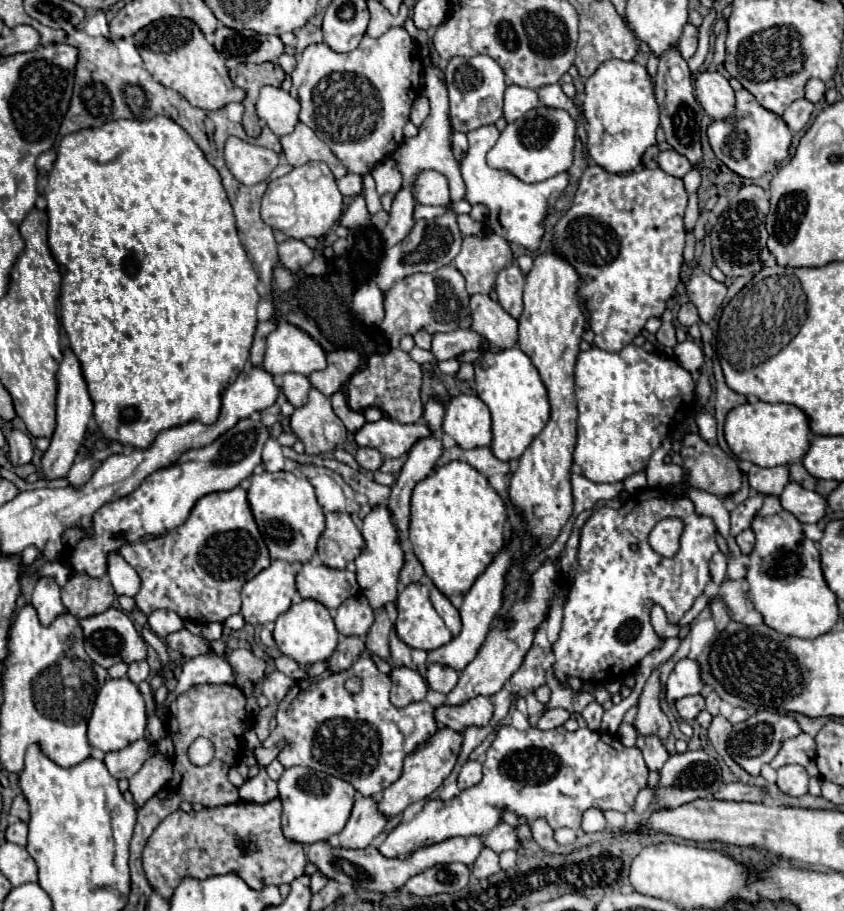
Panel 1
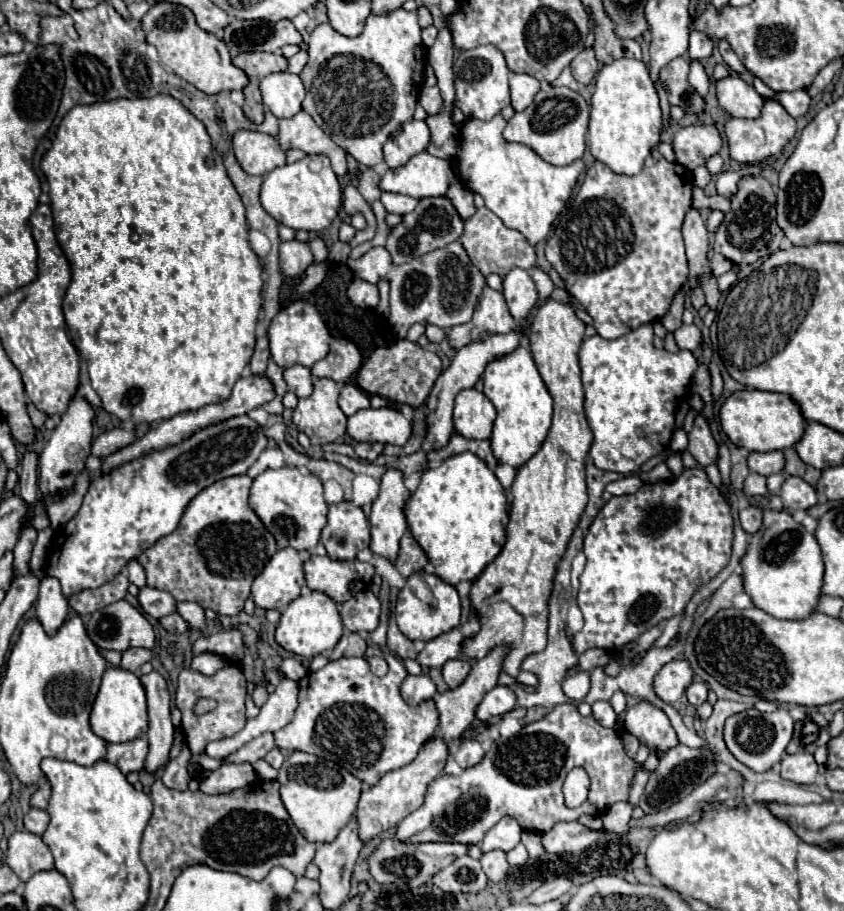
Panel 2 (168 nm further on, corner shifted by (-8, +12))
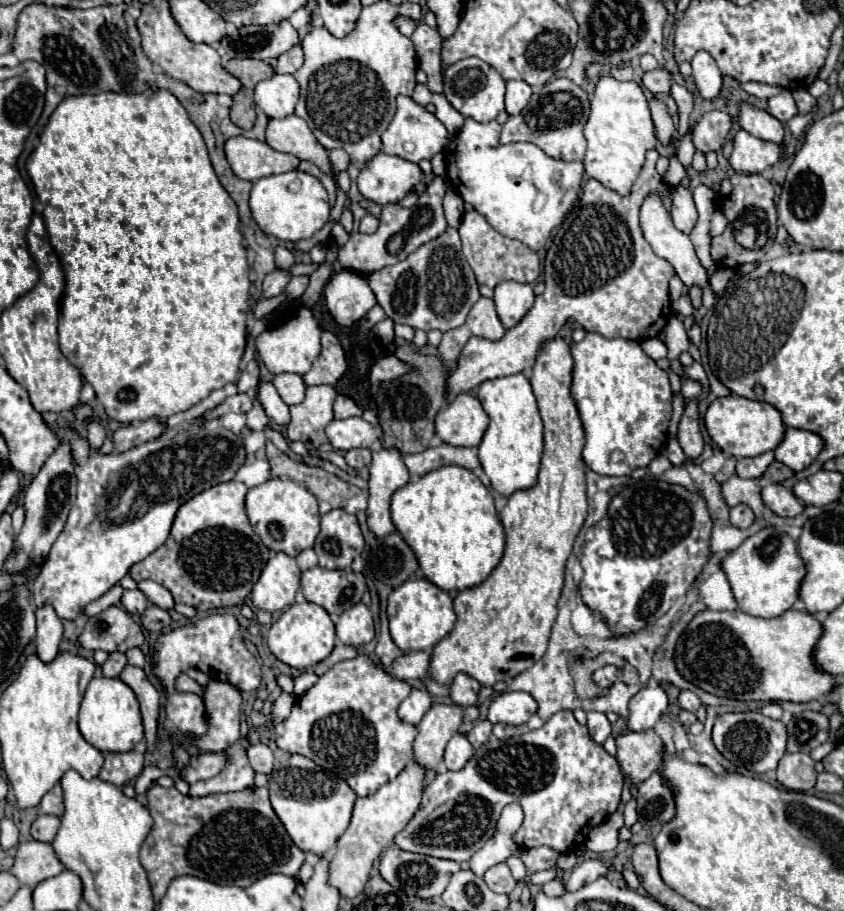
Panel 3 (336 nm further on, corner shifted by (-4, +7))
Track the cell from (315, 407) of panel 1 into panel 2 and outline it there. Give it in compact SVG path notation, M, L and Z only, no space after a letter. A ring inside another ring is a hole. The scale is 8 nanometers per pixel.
M314 378L314 392L308 398L300 398L298 406L294 408L294 424L300 432L304 432L314 446L322 446L328 442L334 442L336 438L346 434L346 416L338 408L338 394L340 386L334 380L328 378Z

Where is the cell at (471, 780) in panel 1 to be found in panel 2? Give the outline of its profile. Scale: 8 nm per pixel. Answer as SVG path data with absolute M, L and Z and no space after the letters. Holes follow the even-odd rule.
M470 738L470 740L464 740L458 748L458 752L454 754L454 760L458 762L460 768L470 768L474 764L478 764L484 756L484 748L480 746L478 740Z

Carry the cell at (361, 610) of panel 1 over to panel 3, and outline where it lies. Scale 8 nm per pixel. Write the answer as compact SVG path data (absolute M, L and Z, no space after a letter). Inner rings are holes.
M364 603L346 609L346 613L342 613L336 621L336 637L352 647L370 643L374 639L374 621L370 609Z

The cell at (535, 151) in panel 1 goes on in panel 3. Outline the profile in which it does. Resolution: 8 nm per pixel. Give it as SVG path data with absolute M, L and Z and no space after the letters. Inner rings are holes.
M554 79L532 95L530 103L526 105L526 109L522 109L520 115L508 117L508 121L502 125L500 141L504 145L528 141L538 145L552 159L582 161L586 151L586 137L582 135L582 127L586 123L588 113L590 113L588 93L568 79Z

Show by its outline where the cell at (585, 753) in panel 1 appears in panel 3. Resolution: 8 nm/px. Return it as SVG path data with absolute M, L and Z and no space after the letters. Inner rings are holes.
M558 711L536 731L526 731L504 741L490 739L474 751L474 757L460 771L438 773L424 789L418 813L396 835L394 841L404 851L452 859L458 863L468 861L492 837L502 807L518 803L524 811L524 823L518 829L520 849L548 845L560 853L572 851L586 841L594 827L604 823L618 809L622 787L624 775L616 757L608 755L604 747L590 737L588 727L582 727L574 719L572 711Z

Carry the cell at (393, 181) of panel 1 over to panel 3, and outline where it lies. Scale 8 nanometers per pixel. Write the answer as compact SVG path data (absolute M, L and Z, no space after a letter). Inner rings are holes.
M400 95L396 101L398 101L398 111L382 135L382 145L384 145L382 151L388 155L396 155L396 157L414 161L414 163L418 163L422 159L432 159L436 153L444 151L444 147L448 145L446 127L424 107L416 105L410 97Z

